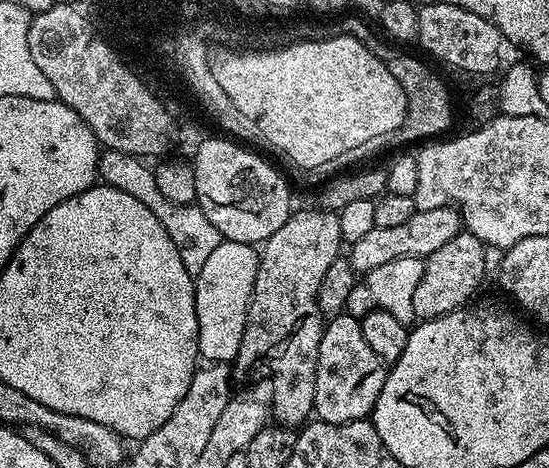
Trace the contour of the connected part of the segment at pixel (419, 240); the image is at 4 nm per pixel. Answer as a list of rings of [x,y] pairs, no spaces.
[[[441,206],[431,210],[415,210],[412,220],[404,224],[396,224],[393,228],[374,226],[360,240],[356,240],[348,251],[350,266],[359,275],[372,272],[372,268],[380,268],[380,264],[388,264],[388,260],[401,258],[420,258],[425,260],[429,254],[436,252],[452,240],[452,236],[463,233],[462,215],[453,206]]]

